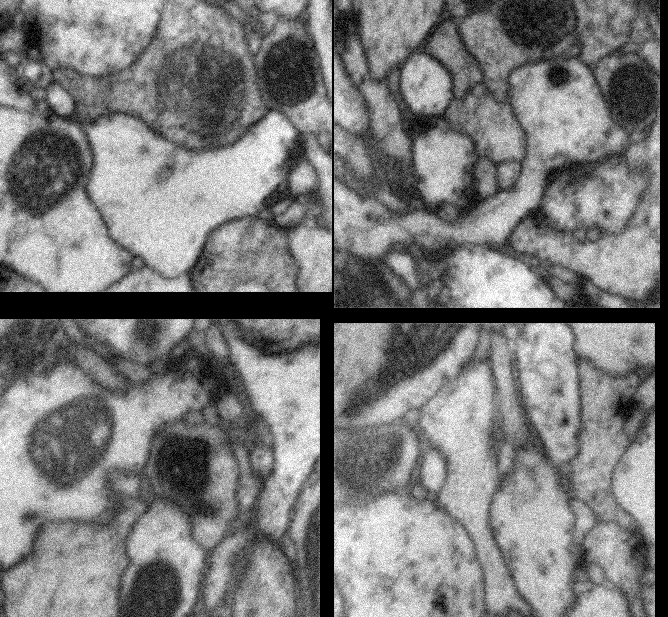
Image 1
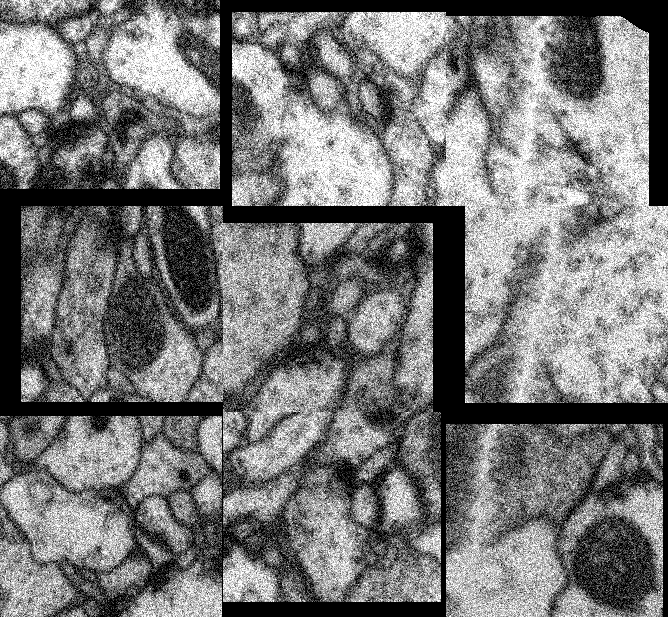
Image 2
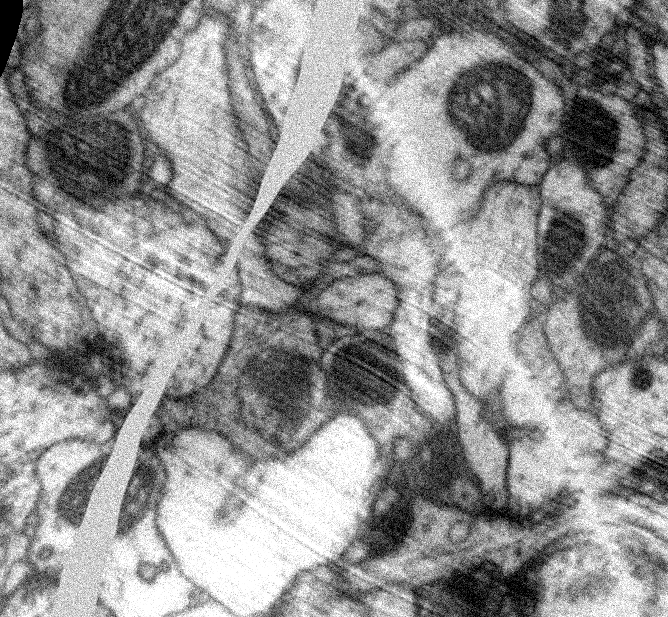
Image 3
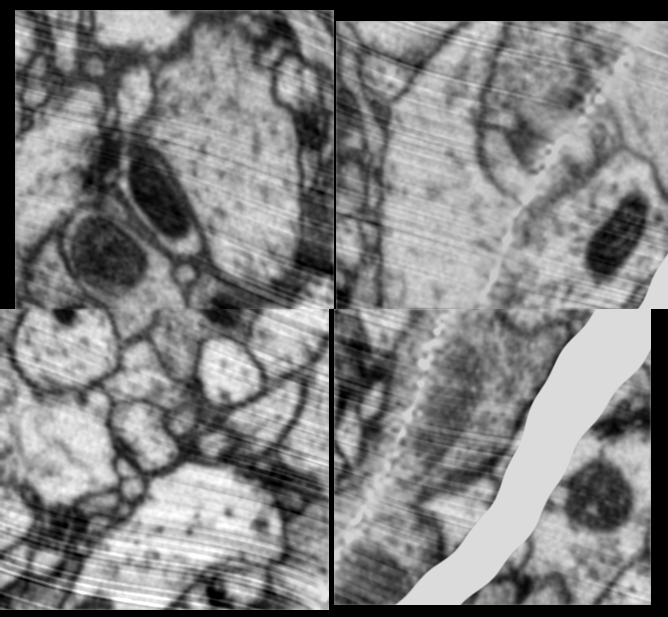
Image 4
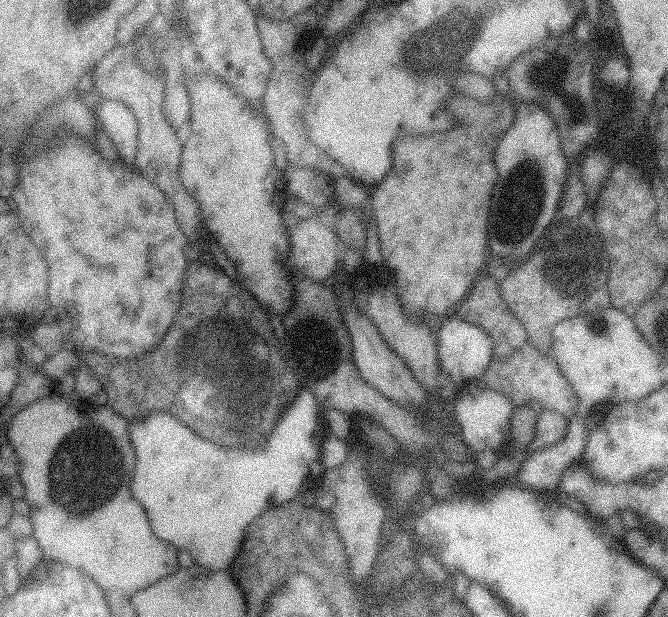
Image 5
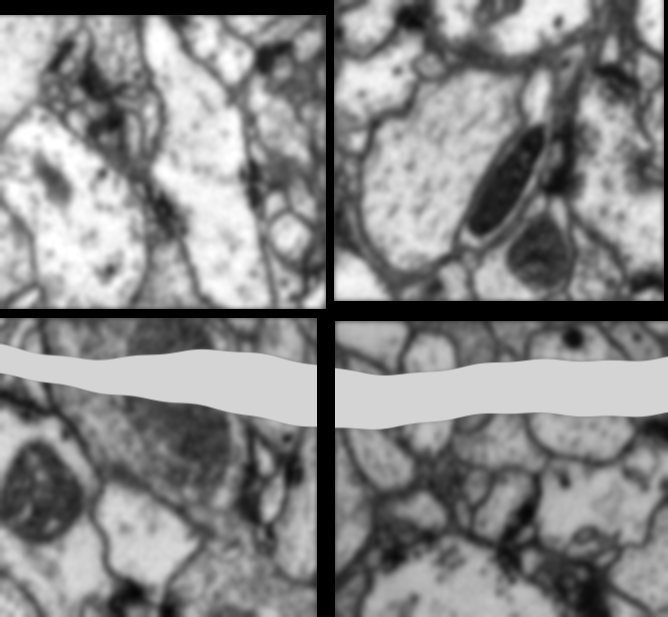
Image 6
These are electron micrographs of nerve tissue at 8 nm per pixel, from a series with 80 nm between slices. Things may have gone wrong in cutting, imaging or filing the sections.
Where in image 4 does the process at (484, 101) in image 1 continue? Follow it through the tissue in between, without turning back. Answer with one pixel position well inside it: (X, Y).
(143, 378)

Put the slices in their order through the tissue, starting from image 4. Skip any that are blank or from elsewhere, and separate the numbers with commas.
4, 6, 2, 5, 1, 3

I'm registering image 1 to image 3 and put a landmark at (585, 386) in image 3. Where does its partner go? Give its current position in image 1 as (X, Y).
(502, 80)

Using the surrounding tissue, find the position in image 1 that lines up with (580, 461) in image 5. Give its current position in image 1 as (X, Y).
(530, 220)

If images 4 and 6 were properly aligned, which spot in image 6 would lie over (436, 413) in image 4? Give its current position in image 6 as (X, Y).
(176, 439)

